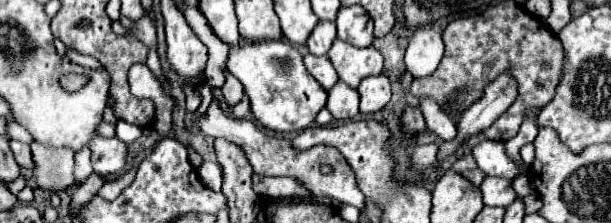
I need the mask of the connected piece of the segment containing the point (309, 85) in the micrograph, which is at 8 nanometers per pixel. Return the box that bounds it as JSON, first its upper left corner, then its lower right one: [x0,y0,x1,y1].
[227,41,327,133]

